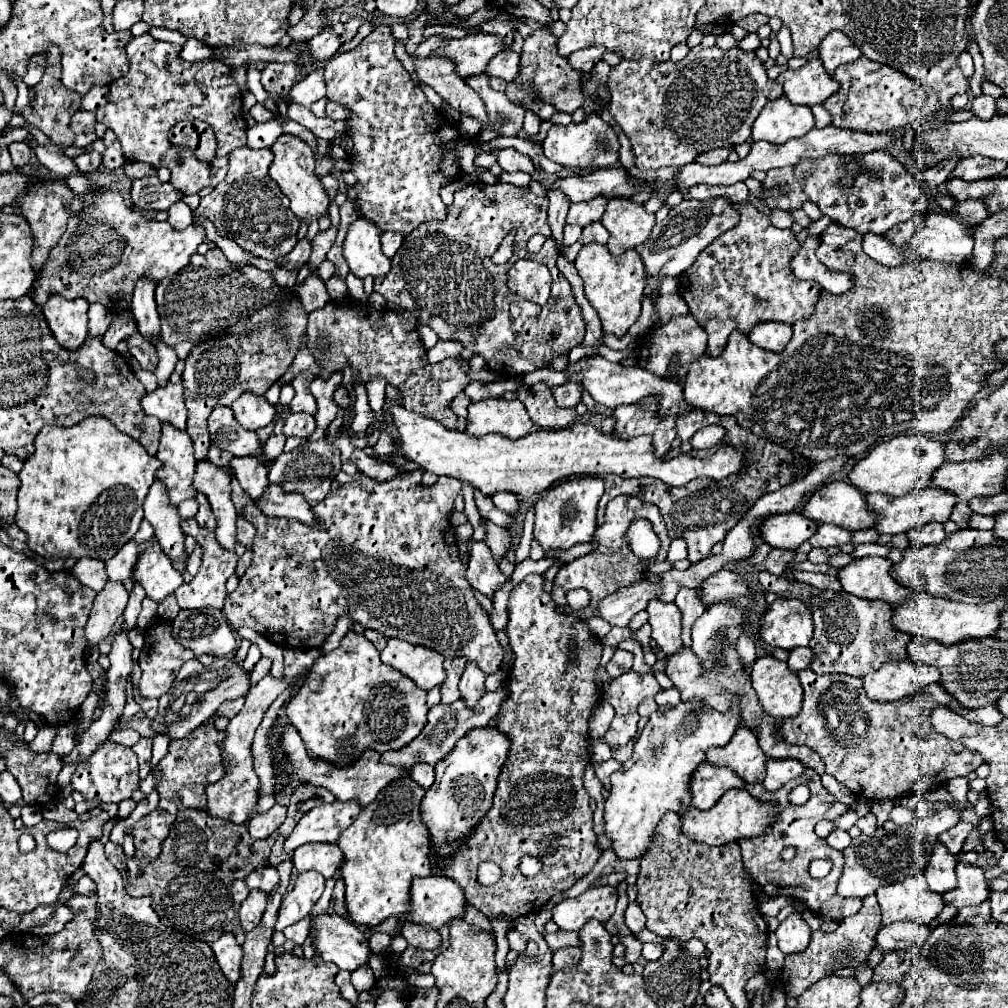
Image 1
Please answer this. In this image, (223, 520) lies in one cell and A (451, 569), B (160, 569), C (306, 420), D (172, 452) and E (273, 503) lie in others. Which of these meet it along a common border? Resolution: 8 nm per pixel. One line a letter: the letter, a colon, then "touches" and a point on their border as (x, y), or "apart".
A: touches (231, 489)
B: apart
C: apart
D: touches (193, 478)
E: apart

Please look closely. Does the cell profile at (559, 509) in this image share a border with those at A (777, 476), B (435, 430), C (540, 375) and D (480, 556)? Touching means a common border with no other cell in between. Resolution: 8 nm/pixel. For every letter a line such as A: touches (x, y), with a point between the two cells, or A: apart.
A: touches (598, 502)
B: touches (571, 477)
C: apart
D: apart

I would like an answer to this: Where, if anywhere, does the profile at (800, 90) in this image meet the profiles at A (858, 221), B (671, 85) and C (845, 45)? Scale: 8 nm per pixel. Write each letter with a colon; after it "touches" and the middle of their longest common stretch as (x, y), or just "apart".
A: apart
B: touches (780, 86)
C: touches (824, 67)

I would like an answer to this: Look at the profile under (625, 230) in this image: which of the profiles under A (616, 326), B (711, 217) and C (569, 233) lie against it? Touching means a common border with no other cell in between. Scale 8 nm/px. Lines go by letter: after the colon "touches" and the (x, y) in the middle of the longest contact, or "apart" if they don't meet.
A: touches (619, 254)
B: touches (647, 236)
C: apart

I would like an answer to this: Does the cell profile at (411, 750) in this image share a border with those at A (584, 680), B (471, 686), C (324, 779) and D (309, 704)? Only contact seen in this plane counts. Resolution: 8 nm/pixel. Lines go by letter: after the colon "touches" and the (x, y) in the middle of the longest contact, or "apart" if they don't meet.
A: touches (503, 700)
B: touches (467, 704)
C: touches (391, 764)
D: touches (414, 737)

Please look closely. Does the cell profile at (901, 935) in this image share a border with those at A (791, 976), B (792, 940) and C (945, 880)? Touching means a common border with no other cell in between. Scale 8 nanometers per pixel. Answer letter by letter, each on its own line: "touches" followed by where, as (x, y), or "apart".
A: touches (876, 935)
B: apart
C: apart

